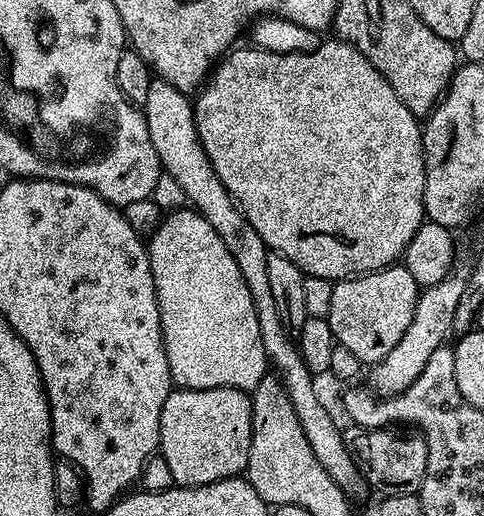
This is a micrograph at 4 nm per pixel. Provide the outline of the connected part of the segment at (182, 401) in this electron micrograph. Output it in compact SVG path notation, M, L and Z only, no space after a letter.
M179 389L168 395L160 411L160 457L166 460L166 469L175 486L207 485L229 477L245 474L248 447L252 447L252 403L244 389Z

